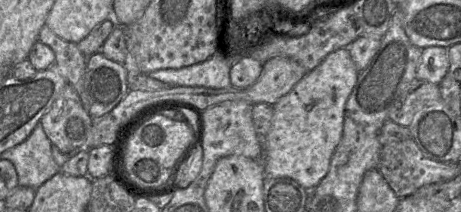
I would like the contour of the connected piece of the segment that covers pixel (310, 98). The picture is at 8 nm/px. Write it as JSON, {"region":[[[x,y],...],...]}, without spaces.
{"region":[[[348,48],[329,53],[322,62],[309,71],[286,95],[273,106],[272,126],[265,138],[261,138],[264,154],[264,179],[287,177],[311,192],[327,175],[332,155],[339,144],[344,125],[346,102],[356,84],[357,70]]]}

